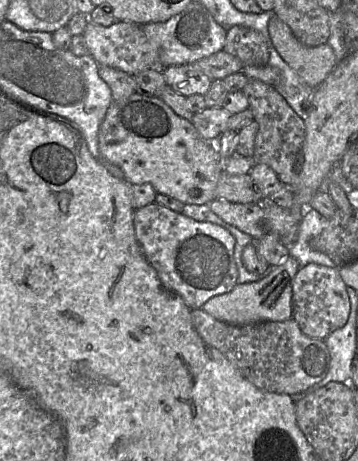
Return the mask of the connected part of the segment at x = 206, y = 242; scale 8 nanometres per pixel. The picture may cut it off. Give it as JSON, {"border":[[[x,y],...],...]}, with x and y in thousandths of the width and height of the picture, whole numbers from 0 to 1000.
{"border":[[[436,438],[374,460],[380,518],[411,566],[430,579],[458,623],[500,640],[531,670],[561,668],[587,646],[645,631],[665,616],[654,562],[656,518],[615,488],[556,482]]]}

